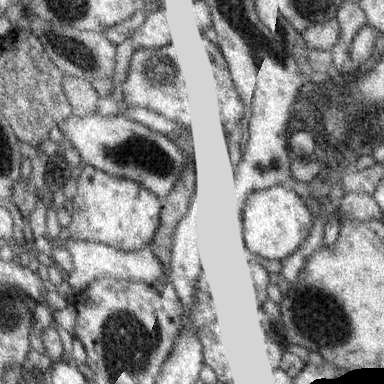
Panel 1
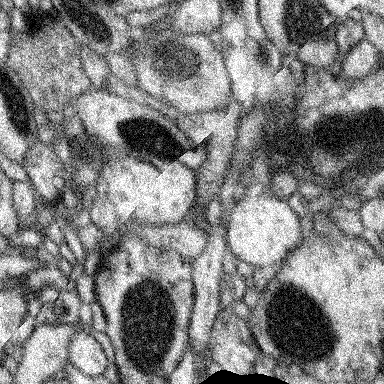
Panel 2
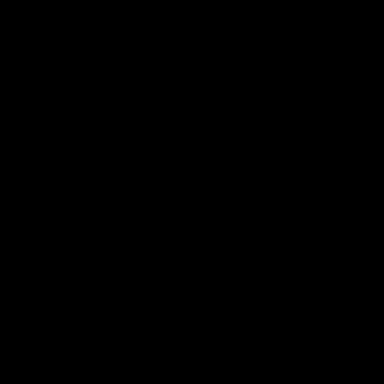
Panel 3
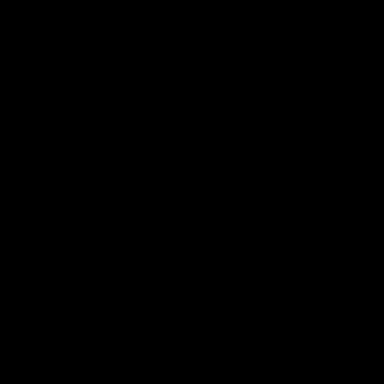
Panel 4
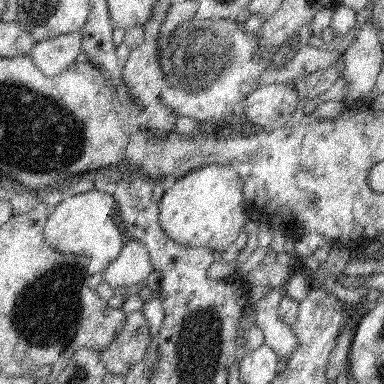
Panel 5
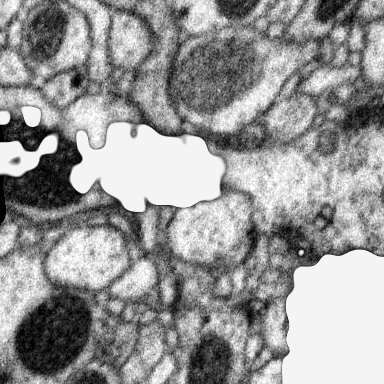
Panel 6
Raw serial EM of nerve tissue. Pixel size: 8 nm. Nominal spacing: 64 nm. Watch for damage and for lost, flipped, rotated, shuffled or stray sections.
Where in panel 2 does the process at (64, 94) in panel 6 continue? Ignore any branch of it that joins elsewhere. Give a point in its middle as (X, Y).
(321, 54)

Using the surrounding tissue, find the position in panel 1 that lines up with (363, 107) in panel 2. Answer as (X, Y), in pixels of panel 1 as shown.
(371, 88)

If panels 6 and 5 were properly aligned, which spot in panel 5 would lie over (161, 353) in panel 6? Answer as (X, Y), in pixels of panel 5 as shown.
(149, 338)

